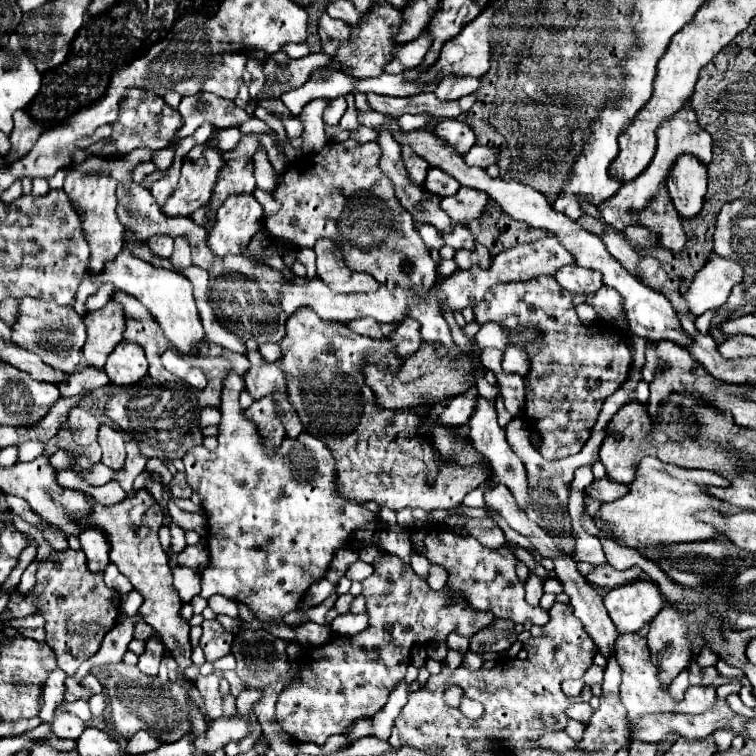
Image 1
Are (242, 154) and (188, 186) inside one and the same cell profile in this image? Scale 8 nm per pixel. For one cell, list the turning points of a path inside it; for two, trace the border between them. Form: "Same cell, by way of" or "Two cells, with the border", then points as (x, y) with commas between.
Two cells, with the border (211, 203), (213, 187), (218, 181), (220, 172), (226, 167), (226, 161), (222, 156), (222, 152)

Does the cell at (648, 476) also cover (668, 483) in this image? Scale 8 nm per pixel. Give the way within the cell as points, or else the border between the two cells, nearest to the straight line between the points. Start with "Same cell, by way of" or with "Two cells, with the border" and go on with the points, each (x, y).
Same cell, by way of (658, 480)

